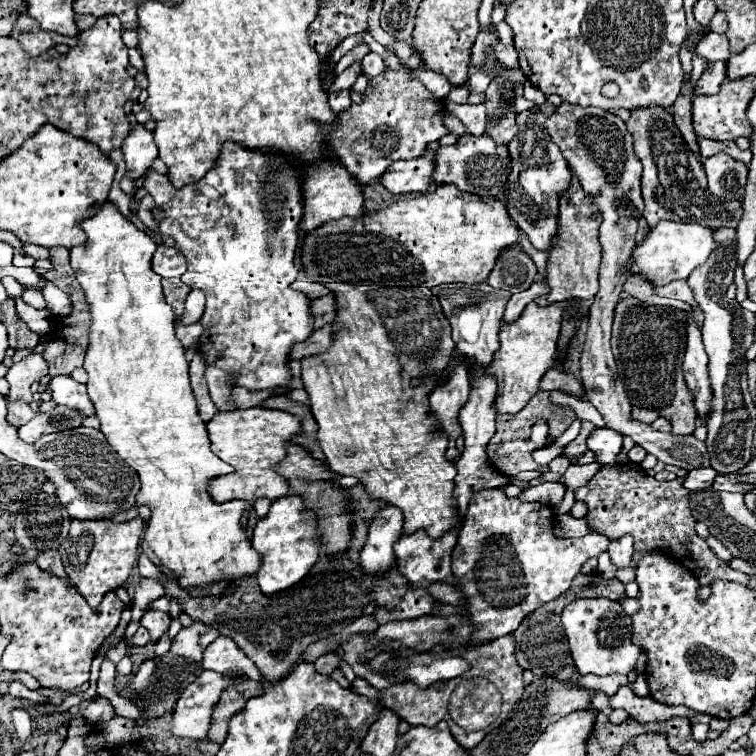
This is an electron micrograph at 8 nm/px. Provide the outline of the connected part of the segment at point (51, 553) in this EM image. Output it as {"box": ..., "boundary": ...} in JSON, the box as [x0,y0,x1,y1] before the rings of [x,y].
{"box":[36,550,74,588],"boundary":[[[46,550],[46,552],[40,552],[38,554],[38,560],[36,564],[40,566],[40,570],[48,570],[50,574],[56,574],[58,578],[64,578],[68,582],[68,586],[74,588],[72,580],[68,578],[68,574],[64,572],[64,566],[62,566],[62,560],[60,560],[60,554],[58,550]]]}

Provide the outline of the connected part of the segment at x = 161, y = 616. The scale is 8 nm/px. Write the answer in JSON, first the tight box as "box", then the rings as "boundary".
{"box":[141,610,172,642],"boundary":[[[147,610],[141,620],[149,635],[156,642],[169,628],[172,618],[166,612]]]}

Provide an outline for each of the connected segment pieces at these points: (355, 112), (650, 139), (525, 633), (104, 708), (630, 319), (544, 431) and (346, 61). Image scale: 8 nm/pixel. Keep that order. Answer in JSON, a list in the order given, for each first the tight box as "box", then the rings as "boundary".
[{"box":[324,50,450,184],"boundary":[[[414,50],[402,66],[406,72],[394,72],[386,66],[380,76],[370,78],[368,88],[362,94],[362,104],[352,104],[348,110],[340,112],[338,128],[330,126],[324,130],[330,150],[340,158],[348,172],[358,178],[360,184],[380,178],[396,160],[420,158],[430,142],[450,134],[444,126],[444,104],[412,76],[414,70],[424,66],[420,52]]]},{"box":[626,106,742,228],"boundary":[[[648,106],[648,108],[636,108],[630,112],[630,118],[626,120],[628,132],[634,136],[634,148],[636,148],[636,156],[640,158],[644,172],[642,172],[642,198],[644,198],[644,218],[650,226],[656,226],[658,220],[672,220],[672,222],[696,222],[696,224],[704,224],[708,228],[736,228],[740,222],[740,214],[742,214],[742,206],[740,200],[736,204],[726,204],[720,198],[716,198],[712,192],[708,192],[708,182],[706,182],[706,174],[704,168],[698,160],[698,156],[688,148],[688,144],[684,142],[680,130],[674,124],[674,118],[670,114],[668,108],[662,106]]]},{"box":[512,598,576,680],"boundary":[[[562,598],[540,606],[534,614],[524,618],[524,622],[512,636],[516,640],[516,660],[524,670],[532,670],[538,676],[554,676],[558,680],[570,680],[576,668],[568,650],[560,614],[562,614]]]},{"box":[84,698,114,724],"boundary":[[[106,698],[92,700],[88,704],[88,708],[84,710],[84,720],[88,724],[104,724],[110,718],[114,718],[114,708],[112,708],[112,704]]]},{"box":[612,292,696,434],"boundary":[[[624,292],[612,324],[612,352],[630,402],[640,406],[640,398],[652,398],[650,408],[672,422],[674,434],[692,434],[696,428],[696,408],[682,374],[686,320],[684,310],[644,306],[638,298]]]},{"box":[532,420,548,444],"boundary":[[[538,420],[532,428],[532,442],[534,444],[544,444],[548,438],[548,424],[546,420]]]},{"box":[336,44,370,74],"boundary":[[[358,44],[354,50],[350,50],[346,56],[342,56],[342,60],[336,64],[336,74],[344,72],[344,70],[346,70],[350,64],[354,64],[354,62],[360,62],[368,52],[370,52],[370,48],[368,48],[366,44]]]}]

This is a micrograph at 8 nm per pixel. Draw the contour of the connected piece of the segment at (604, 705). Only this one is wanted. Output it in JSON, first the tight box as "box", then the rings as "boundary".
{"box":[592,692,612,716],"boundary":[[[598,692],[596,694],[596,698],[592,698],[592,708],[594,710],[598,710],[598,712],[602,712],[602,714],[606,714],[606,716],[610,716],[612,714],[612,706],[610,706],[610,702],[608,702],[608,696],[604,694],[604,692]]]}

